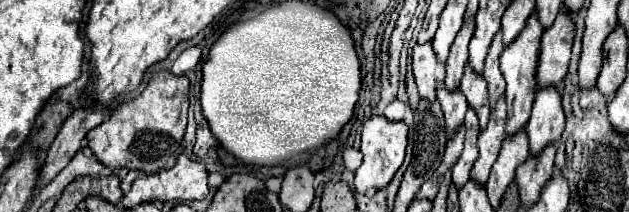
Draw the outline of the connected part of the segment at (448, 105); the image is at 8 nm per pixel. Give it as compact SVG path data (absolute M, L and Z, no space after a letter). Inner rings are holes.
M442 82L436 84L436 96L442 104L442 110L446 116L446 128L448 128L446 132L450 136L450 130L454 130L454 126L464 124L464 114L468 110L468 102L460 90L448 90Z

